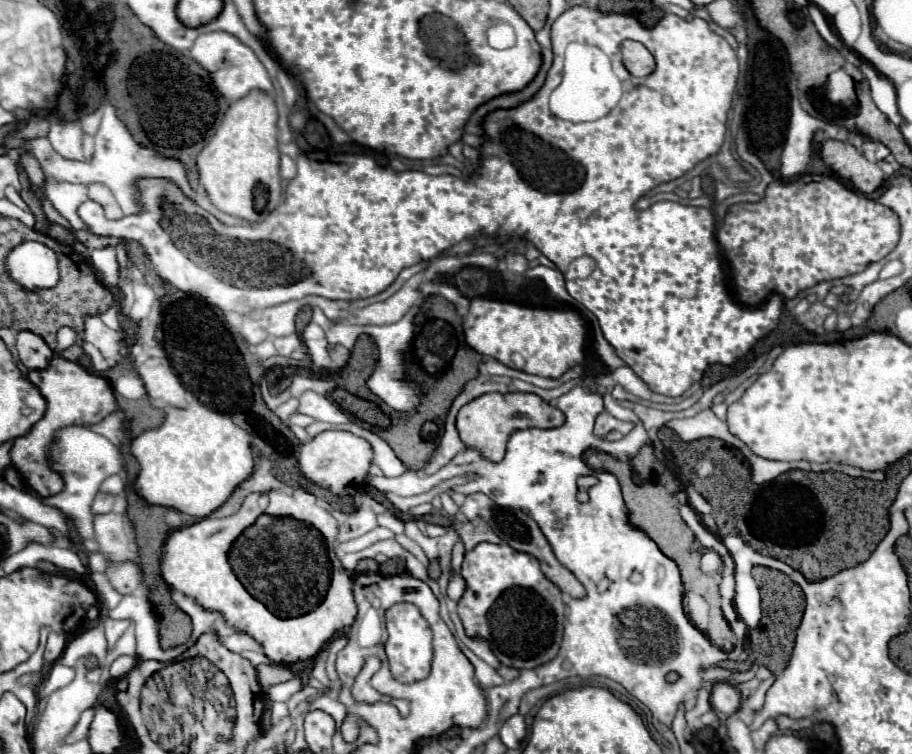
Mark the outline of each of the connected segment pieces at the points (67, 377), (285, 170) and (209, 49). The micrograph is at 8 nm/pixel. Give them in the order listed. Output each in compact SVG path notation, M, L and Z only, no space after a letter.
M52 358L48 370L32 370L28 372L28 380L40 390L40 394L46 400L46 414L40 422L36 422L36 426L24 436L24 438L16 438L14 446L10 450L10 458L14 462L14 468L22 474L24 484L28 488L32 488L38 496L54 496L62 490L64 482L60 478L60 474L52 472L48 466L48 444L52 442L54 434L64 428L64 426L88 426L88 424L98 424L102 418L106 418L108 414L116 412L118 404L114 398L114 390L112 386L104 380L98 378L96 374L86 372L80 364L64 360L64 358Z
M282 156L282 160L280 160L280 176L284 180L292 180L296 176L296 162L290 156Z
M224 32L200 34L194 46L190 48L190 58L196 60L206 72L210 72L212 86L216 88L216 92L230 102L248 96L252 90L262 90L266 94L272 94L272 82L266 68L256 58L256 54L252 54L252 50L248 50L248 46L244 46L238 38L232 38L232 34Z

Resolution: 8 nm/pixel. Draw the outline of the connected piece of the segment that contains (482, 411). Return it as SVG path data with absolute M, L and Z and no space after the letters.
M499 392L486 393L466 406L460 408L460 414L456 418L456 428L460 434L460 440L468 448L480 450L488 460L500 462L506 452L508 436L514 430L522 428L558 428L564 424L564 414L544 402L540 396L532 393L512 392L502 394Z

